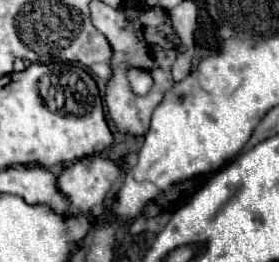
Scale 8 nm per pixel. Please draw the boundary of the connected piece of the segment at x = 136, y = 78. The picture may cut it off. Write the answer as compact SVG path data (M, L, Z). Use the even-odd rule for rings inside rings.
M130 70L128 78L130 78L130 84L132 84L132 92L136 92L136 94L146 94L150 90L150 86L152 86L152 78L146 72Z

